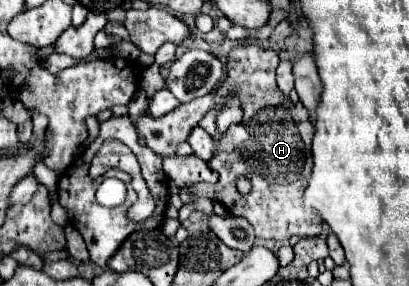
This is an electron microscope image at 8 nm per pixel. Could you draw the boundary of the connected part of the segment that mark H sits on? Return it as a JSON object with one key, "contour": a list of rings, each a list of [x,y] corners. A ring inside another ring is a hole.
{"contour":[[[236,45],[228,55],[226,67],[226,79],[220,83],[218,91],[236,89],[244,117],[240,123],[230,125],[226,133],[220,133],[216,125],[218,107],[208,111],[208,115],[200,121],[200,127],[216,143],[216,155],[208,161],[208,167],[216,169],[220,179],[216,183],[194,183],[190,185],[190,193],[218,201],[232,215],[244,217],[254,227],[258,239],[284,241],[290,237],[318,237],[322,233],[322,219],[314,209],[306,207],[302,199],[312,171],[310,143],[314,125],[308,117],[298,121],[294,115],[308,113],[308,109],[300,103],[292,103],[276,87],[276,51],[262,49],[258,45]],[[240,175],[252,183],[252,191],[246,195],[236,189],[236,179]]]}

